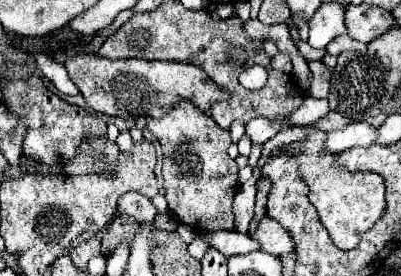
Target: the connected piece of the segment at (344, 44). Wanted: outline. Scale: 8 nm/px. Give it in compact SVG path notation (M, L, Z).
M344 33L344 35L336 37L326 49L328 49L330 55L338 55L338 51L348 51L348 49L352 49L352 51L366 51L366 45L350 39L350 35Z

